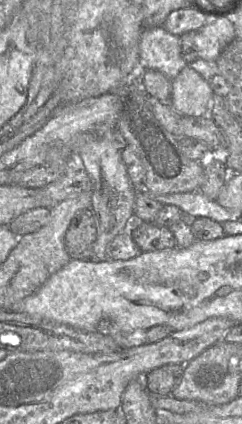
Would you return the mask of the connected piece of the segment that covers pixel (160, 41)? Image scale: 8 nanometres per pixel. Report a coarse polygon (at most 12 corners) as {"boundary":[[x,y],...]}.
{"boundary":[[163,26],[143,29],[139,68],[174,79],[188,66],[180,37]]}

